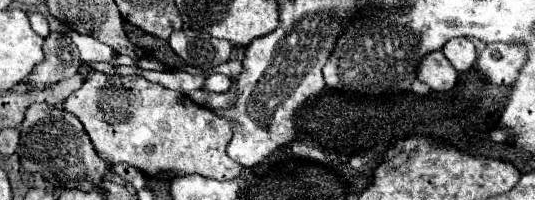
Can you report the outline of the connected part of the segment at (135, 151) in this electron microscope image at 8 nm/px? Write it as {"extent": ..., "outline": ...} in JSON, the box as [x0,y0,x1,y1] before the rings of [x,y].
{"extent":[63,71,243,181],"outline":[[[91,71],[81,89],[67,97],[63,107],[83,123],[99,157],[111,165],[127,163],[151,177],[161,171],[173,171],[173,175],[197,173],[219,181],[235,179],[243,169],[225,153],[233,137],[227,119],[191,103],[189,95],[165,89],[143,77],[105,77]]]}

